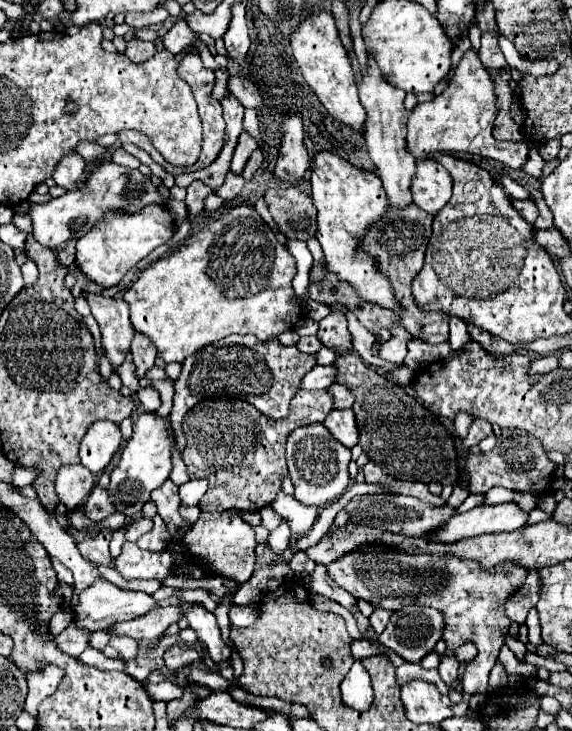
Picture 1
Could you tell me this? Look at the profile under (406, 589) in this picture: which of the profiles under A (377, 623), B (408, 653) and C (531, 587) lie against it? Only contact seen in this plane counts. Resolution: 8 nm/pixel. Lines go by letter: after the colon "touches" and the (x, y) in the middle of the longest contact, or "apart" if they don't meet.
A: touches (383, 608)
B: touches (434, 608)
C: touches (508, 596)

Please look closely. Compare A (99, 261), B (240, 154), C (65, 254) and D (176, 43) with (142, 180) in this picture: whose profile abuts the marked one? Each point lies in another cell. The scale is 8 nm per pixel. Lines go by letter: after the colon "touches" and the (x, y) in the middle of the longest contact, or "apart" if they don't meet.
A: touches (121, 209)
B: apart
C: touches (70, 238)
D: apart

